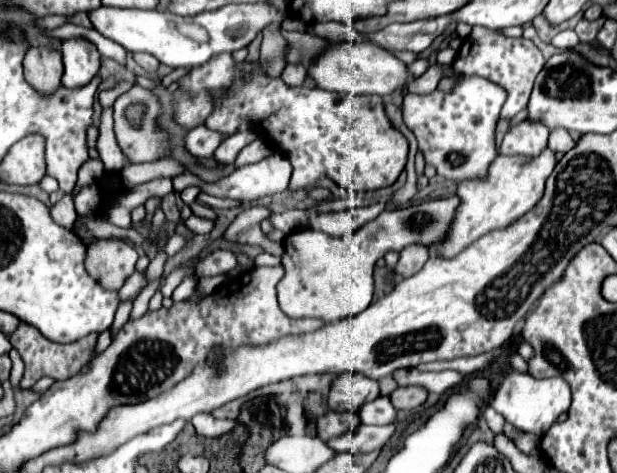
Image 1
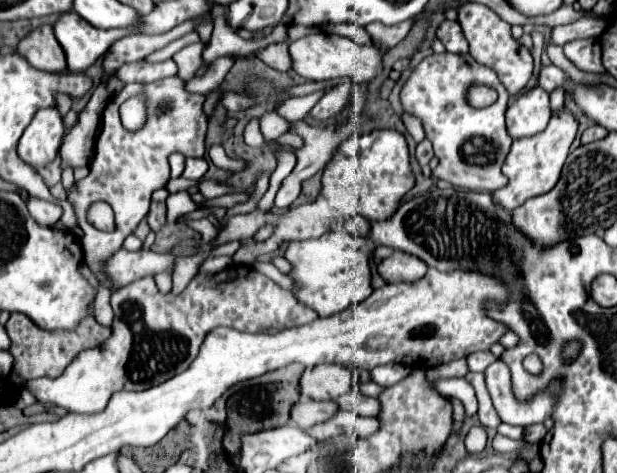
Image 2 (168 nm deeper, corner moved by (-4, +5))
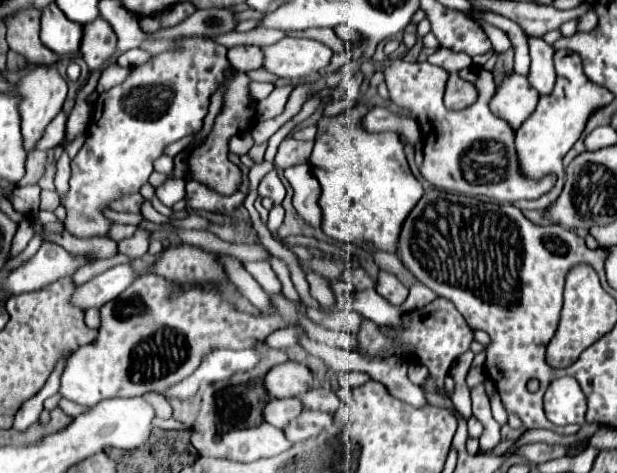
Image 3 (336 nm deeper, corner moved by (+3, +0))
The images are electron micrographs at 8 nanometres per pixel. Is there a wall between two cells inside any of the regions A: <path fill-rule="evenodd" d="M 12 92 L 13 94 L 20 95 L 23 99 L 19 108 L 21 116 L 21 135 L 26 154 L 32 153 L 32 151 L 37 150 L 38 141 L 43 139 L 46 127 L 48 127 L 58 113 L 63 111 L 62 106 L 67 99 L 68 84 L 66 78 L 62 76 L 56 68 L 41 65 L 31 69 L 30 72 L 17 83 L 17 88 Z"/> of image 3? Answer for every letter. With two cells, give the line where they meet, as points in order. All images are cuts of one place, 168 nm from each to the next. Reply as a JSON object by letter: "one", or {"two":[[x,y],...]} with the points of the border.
{"A":"one"}

